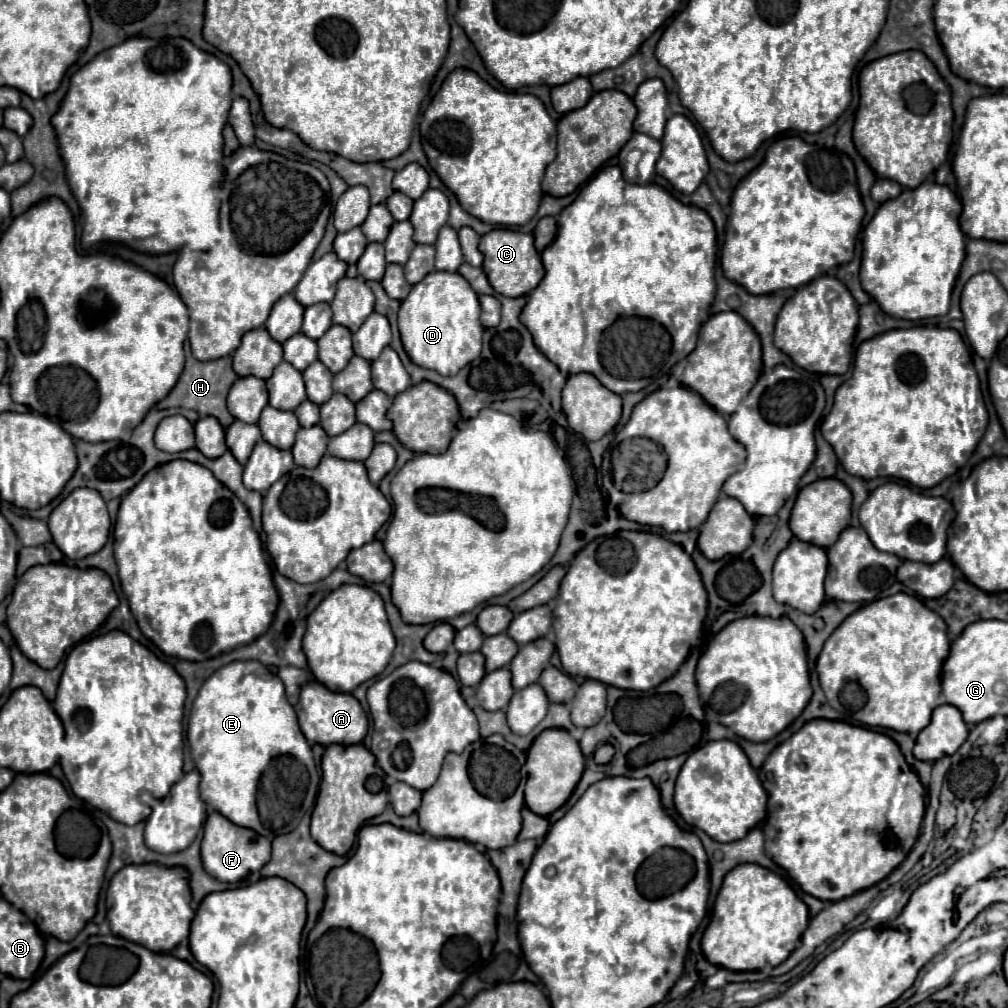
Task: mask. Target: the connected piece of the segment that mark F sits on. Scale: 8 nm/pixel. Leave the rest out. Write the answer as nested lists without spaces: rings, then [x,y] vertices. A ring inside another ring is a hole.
[[[211,813],[205,821],[203,841],[201,841],[201,861],[205,871],[225,883],[239,883],[247,875],[259,871],[271,859],[271,841],[259,837],[251,829],[243,829],[227,821],[221,813]]]

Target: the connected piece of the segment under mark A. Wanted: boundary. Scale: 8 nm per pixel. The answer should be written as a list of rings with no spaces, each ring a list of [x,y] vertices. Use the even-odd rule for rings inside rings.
[[[309,681],[301,689],[299,703],[295,705],[297,717],[299,717],[299,727],[303,729],[303,735],[307,737],[309,743],[319,743],[319,745],[355,745],[361,743],[367,735],[369,729],[369,719],[359,701],[353,695],[347,693],[331,693],[327,687],[319,685],[317,681]]]

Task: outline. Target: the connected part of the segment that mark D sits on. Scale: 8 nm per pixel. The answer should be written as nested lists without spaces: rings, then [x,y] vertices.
[[[431,271],[421,283],[413,285],[409,297],[399,309],[401,341],[415,365],[433,369],[439,375],[457,375],[481,353],[483,327],[479,323],[481,307],[477,293],[459,273]]]

